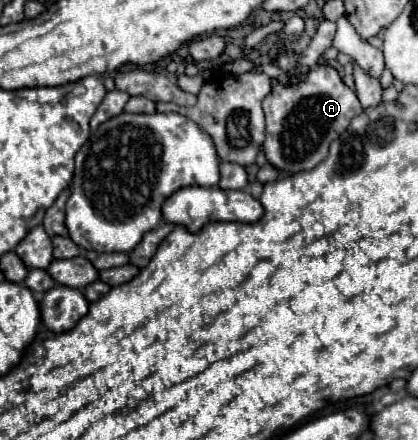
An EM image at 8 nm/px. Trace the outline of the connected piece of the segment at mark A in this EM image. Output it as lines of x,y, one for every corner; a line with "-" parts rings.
317,64
309,68
307,76
297,76
291,84
281,84
271,78
273,90
263,98
265,110
265,142
263,152
267,162
279,172
293,176
315,168
327,158
329,146
349,126
349,122
363,112
357,94
345,86
333,66

